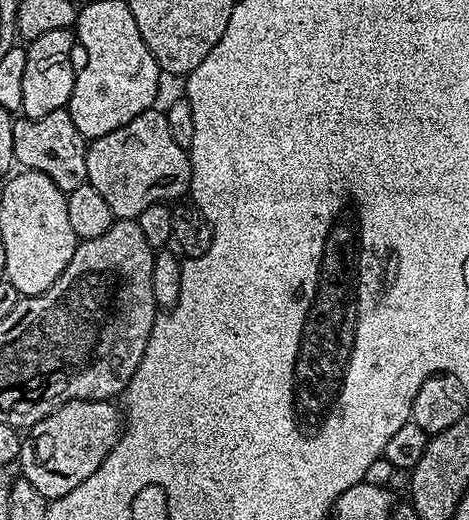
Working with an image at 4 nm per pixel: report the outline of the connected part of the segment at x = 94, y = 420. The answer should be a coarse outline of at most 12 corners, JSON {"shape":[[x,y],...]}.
{"shape":[[70,400],[19,445],[48,501],[81,486],[119,442],[121,412]]}

